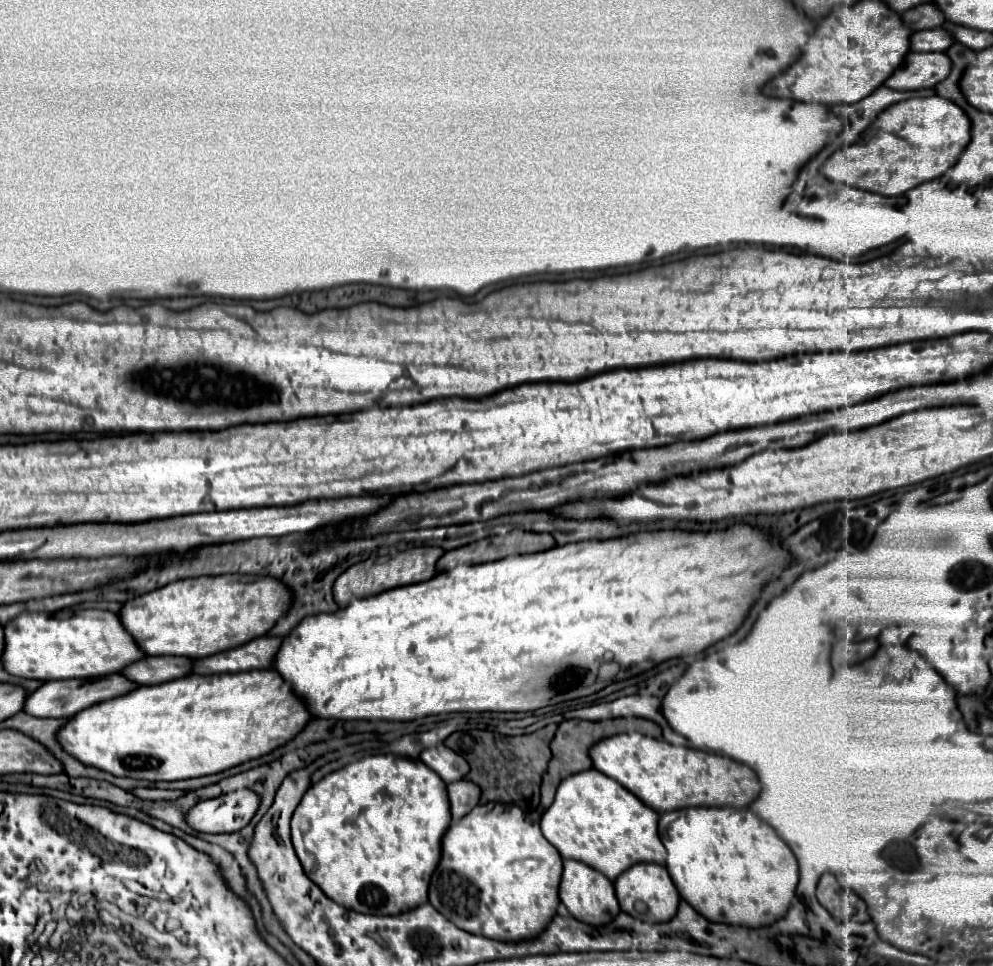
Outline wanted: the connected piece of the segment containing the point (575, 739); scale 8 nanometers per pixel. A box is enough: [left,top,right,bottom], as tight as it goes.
[541,720,621,810]

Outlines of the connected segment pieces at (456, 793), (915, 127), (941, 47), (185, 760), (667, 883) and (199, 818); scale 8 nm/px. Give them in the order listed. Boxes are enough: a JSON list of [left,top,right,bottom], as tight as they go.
[[447,780,481,820],[823,96,971,196],[911,28,953,52],[59,668,311,782],[615,864,679,922],[187,788,261,834]]

